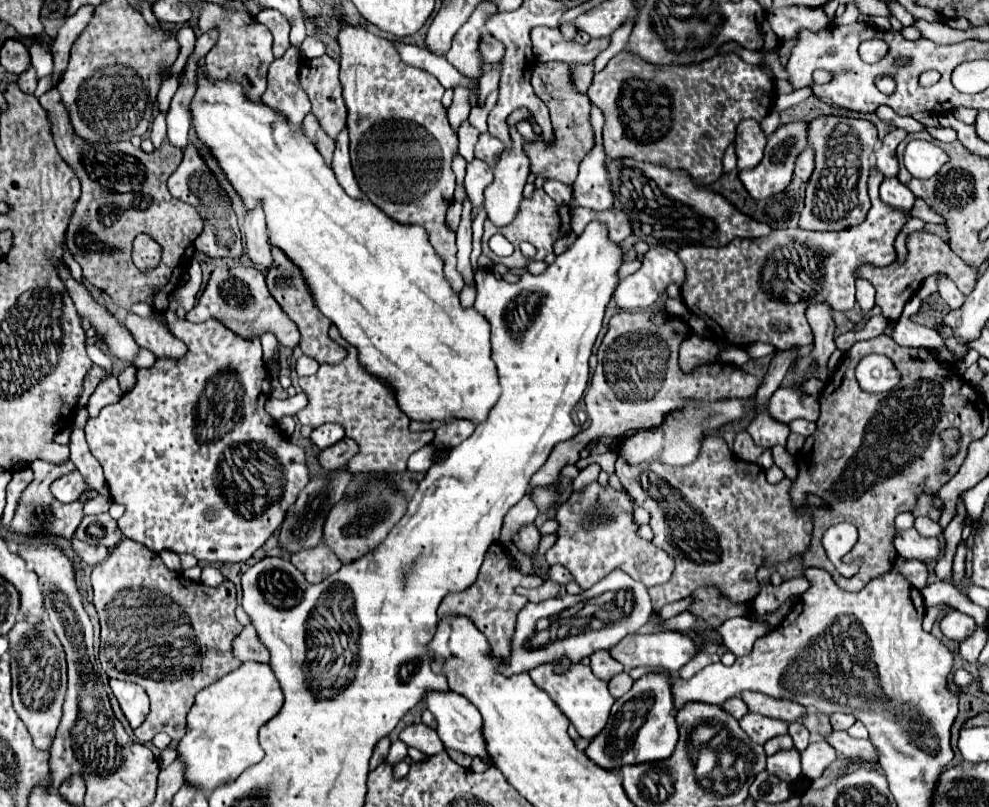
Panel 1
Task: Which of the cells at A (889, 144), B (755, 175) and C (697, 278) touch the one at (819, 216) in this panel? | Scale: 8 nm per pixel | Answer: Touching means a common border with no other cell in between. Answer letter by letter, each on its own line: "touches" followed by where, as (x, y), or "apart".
A: touches (873, 153)
B: touches (801, 152)
C: touches (851, 226)

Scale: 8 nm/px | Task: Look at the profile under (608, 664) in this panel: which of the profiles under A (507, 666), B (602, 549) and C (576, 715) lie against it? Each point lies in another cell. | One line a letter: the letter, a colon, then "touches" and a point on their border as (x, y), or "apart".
A: touches (598, 650)
B: apart
C: touches (596, 675)

